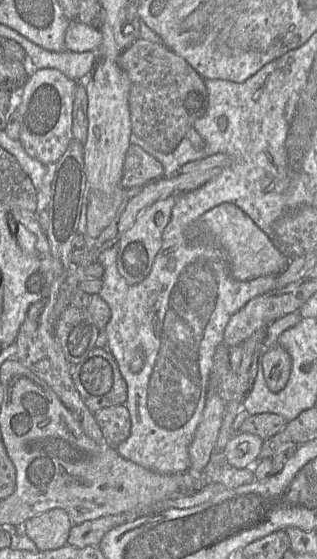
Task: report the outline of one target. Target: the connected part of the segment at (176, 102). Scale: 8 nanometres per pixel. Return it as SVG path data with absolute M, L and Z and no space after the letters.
M137 39L118 57L131 86L129 109L132 133L162 153L173 152L194 123L204 117L209 95L204 79L164 44Z

